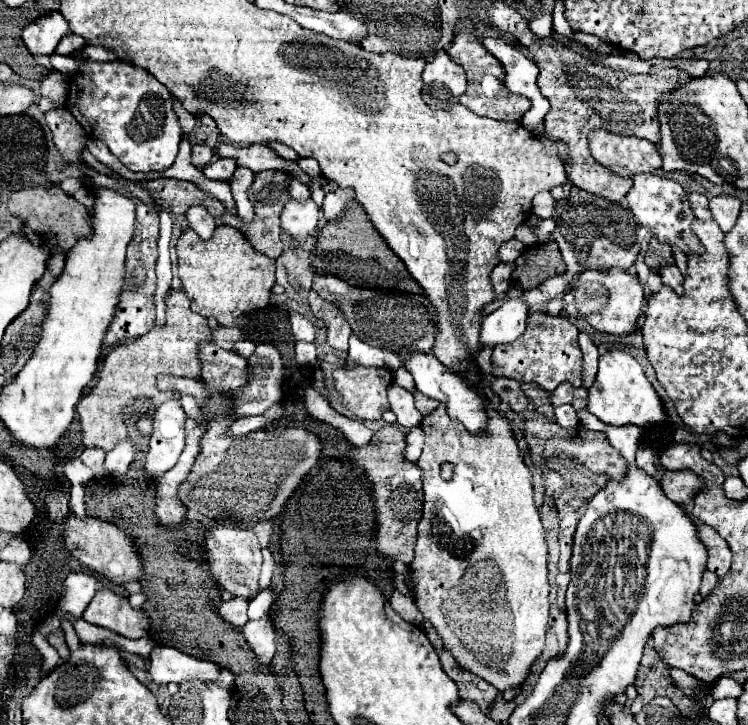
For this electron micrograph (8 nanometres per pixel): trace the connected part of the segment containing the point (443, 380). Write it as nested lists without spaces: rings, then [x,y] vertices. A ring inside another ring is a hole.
[[[412,352],[410,360],[404,364],[408,368],[408,372],[414,376],[416,388],[426,394],[432,400],[438,400],[440,404],[446,406],[446,414],[452,416],[454,420],[460,420],[468,432],[476,432],[478,436],[482,432],[486,432],[488,426],[488,412],[486,412],[486,398],[476,392],[474,388],[470,388],[466,382],[462,382],[448,366],[440,364],[440,360],[436,360],[436,356],[432,354],[424,354],[424,352]]]

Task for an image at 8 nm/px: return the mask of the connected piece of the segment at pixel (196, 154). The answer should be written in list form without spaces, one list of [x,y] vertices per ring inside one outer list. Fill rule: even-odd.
[[[198,142],[192,144],[192,154],[190,154],[190,162],[198,168],[204,168],[206,164],[210,164],[214,158],[214,150],[206,144],[206,142]]]

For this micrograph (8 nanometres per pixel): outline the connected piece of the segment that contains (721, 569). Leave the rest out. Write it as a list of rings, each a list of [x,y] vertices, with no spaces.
[[[694,520],[700,528],[700,538],[706,542],[708,548],[708,570],[718,574],[720,578],[728,576],[730,564],[732,564],[732,552],[722,536],[716,534],[716,530],[708,528],[706,524],[700,524],[700,520]]]

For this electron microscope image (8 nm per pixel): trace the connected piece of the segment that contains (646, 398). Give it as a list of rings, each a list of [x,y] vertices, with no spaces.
[[[620,350],[606,352],[604,356],[600,356],[596,382],[592,384],[592,388],[588,388],[586,410],[610,426],[664,426],[668,422],[668,414],[664,412],[662,400],[648,382],[642,366],[630,354]]]

